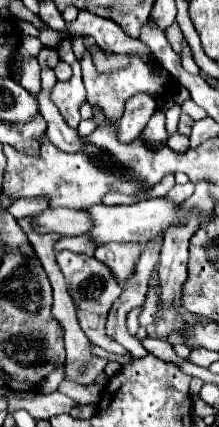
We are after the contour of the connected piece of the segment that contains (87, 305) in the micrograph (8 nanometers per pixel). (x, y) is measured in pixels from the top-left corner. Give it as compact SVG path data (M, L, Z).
M59 251L57 253L57 263L59 263L59 269L65 275L65 281L69 283L71 299L73 299L73 303L77 303L79 325L81 325L83 333L89 337L89 341L93 345L109 351L109 353L115 353L115 355L121 355L121 357L129 355L129 351L125 347L121 347L119 343L115 343L113 339L105 335L105 319L107 319L107 313L109 313L113 301L123 291L121 283L113 277L111 269L105 263L101 263L99 259L95 259L95 257L87 257L87 255L73 253L73 251Z

